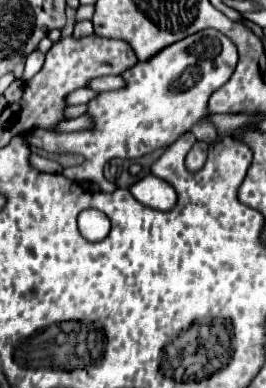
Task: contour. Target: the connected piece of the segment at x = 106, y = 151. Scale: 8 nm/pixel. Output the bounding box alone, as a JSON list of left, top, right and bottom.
[57,29,237,193]

